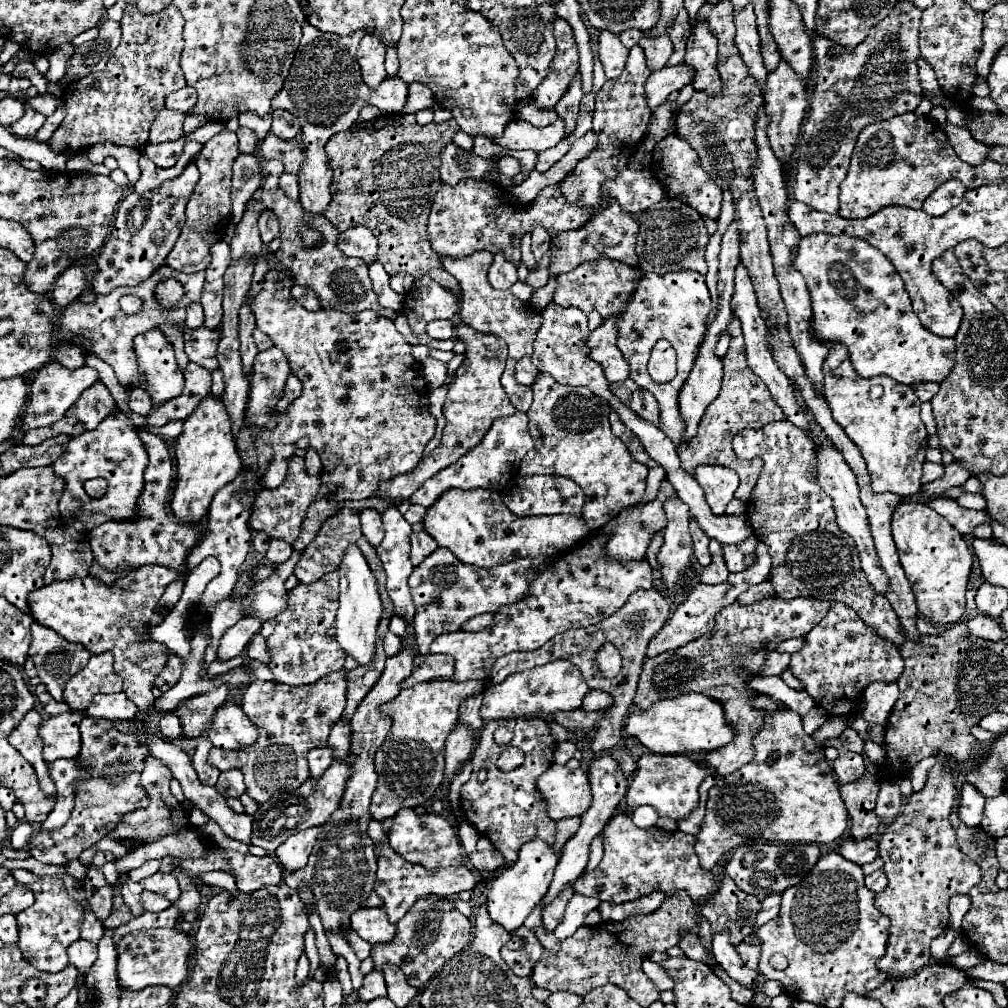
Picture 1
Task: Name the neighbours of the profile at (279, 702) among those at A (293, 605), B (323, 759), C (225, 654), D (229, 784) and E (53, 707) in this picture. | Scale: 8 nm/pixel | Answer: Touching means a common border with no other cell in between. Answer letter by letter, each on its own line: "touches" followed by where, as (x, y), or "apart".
A: touches (308, 683)
B: touches (307, 758)
C: apart
D: touches (242, 774)
E: apart

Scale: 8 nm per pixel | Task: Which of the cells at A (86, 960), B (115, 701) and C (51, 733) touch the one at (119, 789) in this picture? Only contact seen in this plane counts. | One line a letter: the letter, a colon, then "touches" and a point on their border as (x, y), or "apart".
A: apart
B: touches (100, 718)
C: touches (80, 736)

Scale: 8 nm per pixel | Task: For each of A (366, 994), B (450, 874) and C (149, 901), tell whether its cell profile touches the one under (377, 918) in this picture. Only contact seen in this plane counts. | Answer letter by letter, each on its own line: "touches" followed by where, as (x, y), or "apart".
A: apart
B: touches (387, 916)
C: apart

